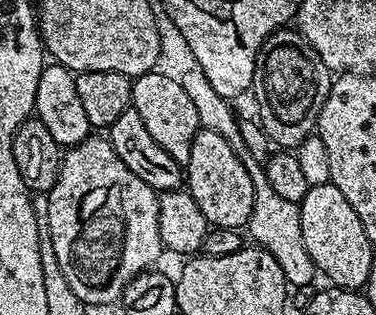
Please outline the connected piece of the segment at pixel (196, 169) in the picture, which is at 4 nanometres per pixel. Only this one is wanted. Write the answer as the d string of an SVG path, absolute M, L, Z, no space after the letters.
M199 127L196 138L192 138L192 154L184 165L184 180L207 225L239 230L249 225L254 201L251 169L244 166L240 153L211 128Z

